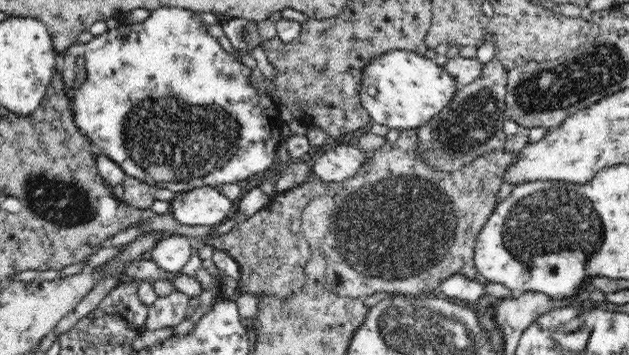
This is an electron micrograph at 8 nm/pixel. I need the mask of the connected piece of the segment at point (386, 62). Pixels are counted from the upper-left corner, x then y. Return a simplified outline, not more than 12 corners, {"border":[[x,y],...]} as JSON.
{"border":[[399,48],[362,67],[371,123],[415,129],[459,87],[434,60]]}

